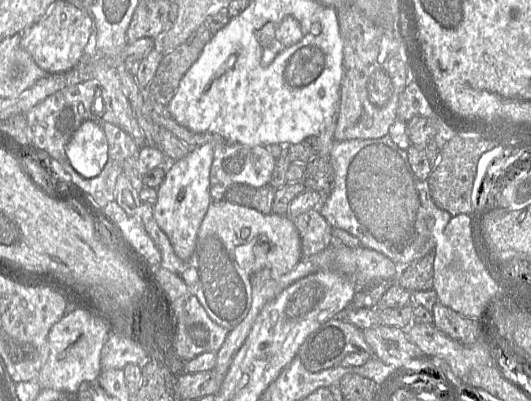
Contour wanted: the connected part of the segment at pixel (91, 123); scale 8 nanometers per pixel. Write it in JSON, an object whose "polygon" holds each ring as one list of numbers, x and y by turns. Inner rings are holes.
{"polygon":[[94,115,93,118,83,121,66,146,69,164,85,178,97,176,108,160,108,141,102,128,98,125,100,120]]}

